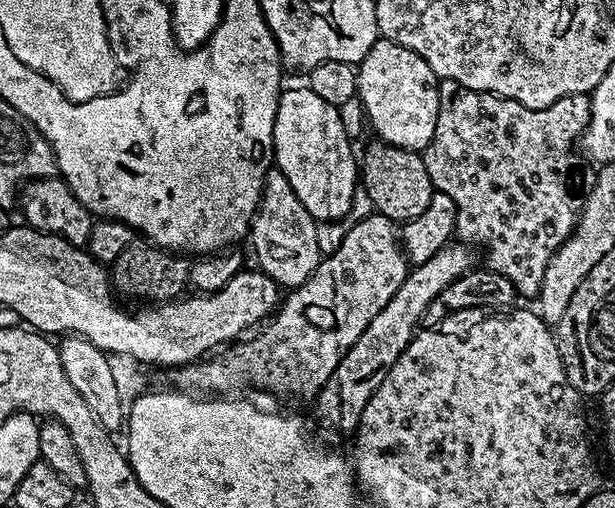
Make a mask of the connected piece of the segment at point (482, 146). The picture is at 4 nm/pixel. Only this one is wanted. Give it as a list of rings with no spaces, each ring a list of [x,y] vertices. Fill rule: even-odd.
[[[439,82],[437,126],[429,146],[421,153],[432,189],[453,198],[455,236],[467,246],[480,244],[487,251],[486,271],[507,278],[520,297],[538,297],[553,254],[570,238],[591,197],[596,169],[586,168],[584,161],[571,153],[571,147],[574,144],[576,147],[587,129],[590,117],[591,98],[587,94],[566,96],[553,102],[553,106],[533,110],[494,92],[466,88],[461,82]]]

